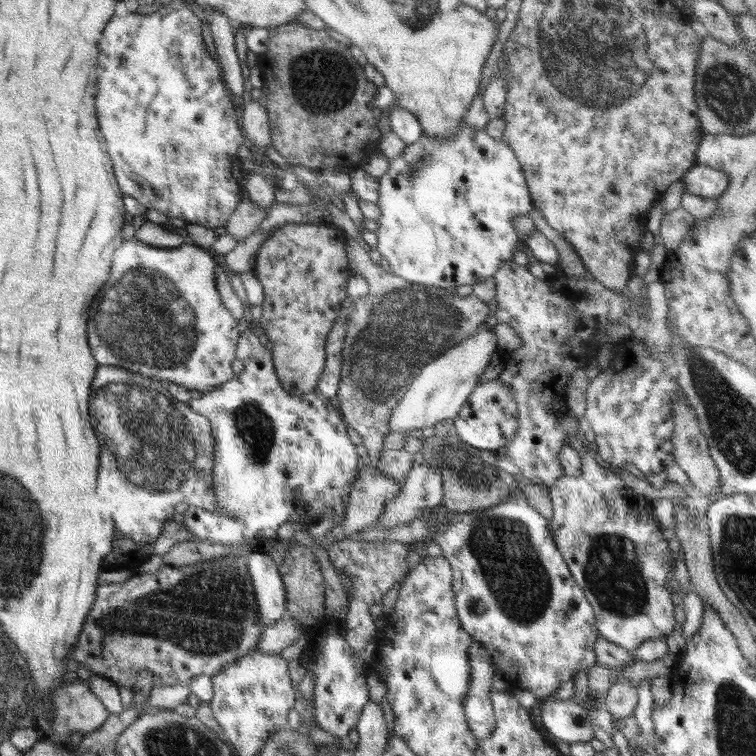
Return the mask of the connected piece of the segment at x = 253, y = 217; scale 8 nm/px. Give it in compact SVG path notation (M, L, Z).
M242 198L222 230L234 237L239 244L259 228L262 220L266 218L266 214L268 214L268 209L262 209L256 203L252 203L250 199Z

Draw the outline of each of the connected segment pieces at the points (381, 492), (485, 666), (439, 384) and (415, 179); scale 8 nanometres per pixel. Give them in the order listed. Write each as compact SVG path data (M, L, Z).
M370 470L361 471L350 491L345 508L346 519L326 534L322 549L328 553L332 542L349 540L356 531L369 527L385 514L386 502L400 494L403 483L394 481L388 475L376 474Z
M472 640L468 654L471 678L463 710L472 734L482 740L489 738L496 727L490 700L495 669L490 653L482 643Z
M486 322L466 339L448 347L442 355L432 359L419 371L400 399L399 405L392 410L388 429L390 431L423 429L434 426L436 422L456 418L456 414L460 412L460 408L466 404L468 396L472 394L474 386L480 384L480 377L491 364L490 359L494 356L494 352L498 350L501 349L496 334L494 330L488 328Z
M462 123L456 133L452 137L444 137L444 139L434 139L428 135L422 135L412 144L406 145L406 149L402 151L402 155L389 161L388 170L378 178L378 208L380 208L380 217L375 221L378 224L378 230L375 234L378 237L376 250L383 259L386 269L404 281L412 282L424 286L436 286L449 294L456 294L458 286L463 284L476 284L484 279L493 276L506 262L513 261L515 250L521 246L519 232L514 229L512 220L518 214L528 215L528 212L534 208L532 206L532 197L528 187L526 186L524 171L520 167L520 161L514 155L514 151L508 146L502 137L490 137L486 131L482 129L474 129L468 127L466 123Z

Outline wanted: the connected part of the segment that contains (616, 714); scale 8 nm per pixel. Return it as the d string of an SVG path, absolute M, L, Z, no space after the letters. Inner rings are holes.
M620 679L609 688L604 702L610 715L618 720L633 715L638 700L636 685L630 679Z

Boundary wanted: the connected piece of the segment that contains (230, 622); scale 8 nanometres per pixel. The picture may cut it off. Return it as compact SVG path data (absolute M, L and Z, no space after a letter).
M230 553L180 567L164 564L154 574L136 573L127 582L99 585L82 632L70 648L70 658L80 662L80 667L92 670L96 676L108 677L121 688L128 689L136 684L136 674L140 670L154 676L154 687L175 684L188 687L192 677L215 675L235 660L254 653L262 638L248 561L246 555Z

